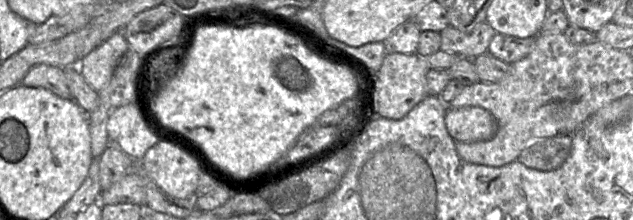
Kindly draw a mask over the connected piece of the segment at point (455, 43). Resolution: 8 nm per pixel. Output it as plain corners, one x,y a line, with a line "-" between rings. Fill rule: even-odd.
486,21
477,24
469,33
463,33
449,25
440,32
440,50
474,59
487,53
490,41
495,34
496,31

